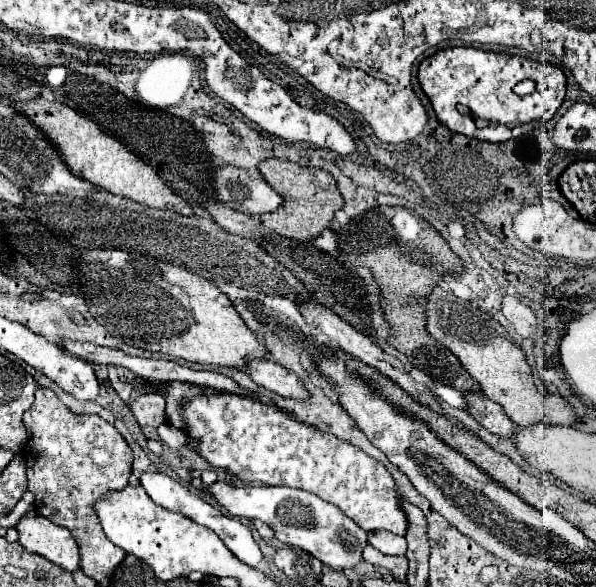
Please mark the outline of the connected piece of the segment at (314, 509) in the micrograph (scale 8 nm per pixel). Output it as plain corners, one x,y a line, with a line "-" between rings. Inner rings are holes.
194,477
190,479
190,485
198,491
206,491
208,495
212,495
218,501
218,505
222,505
232,517
260,519
268,523
274,529
276,539
280,543
298,547
320,559
324,565
330,565
334,569
348,569
362,561
362,551
368,545
366,531
360,529
350,517
346,517
336,505
326,503
312,493
292,487
266,487
266,485
234,487
224,481
206,485
202,479

